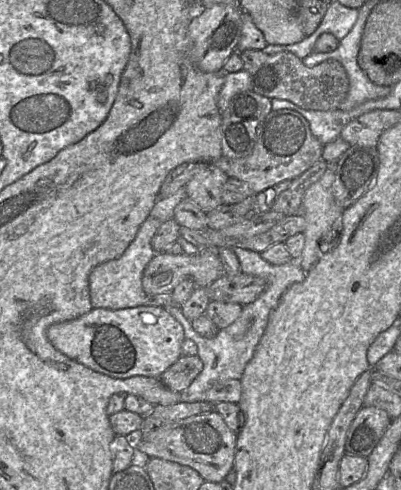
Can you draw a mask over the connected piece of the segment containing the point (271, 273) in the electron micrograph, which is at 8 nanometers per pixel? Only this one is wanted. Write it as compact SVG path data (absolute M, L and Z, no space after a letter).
M239 245L232 247L232 251L237 256L243 273L259 276L267 282L263 293L254 302L243 306L242 314L236 321L225 329L219 330L214 338L206 338L199 335L192 328L191 321L183 315L180 307L174 304L164 307L182 325L185 338L196 343L197 356L203 362L201 373L187 389L180 393L180 402L195 402L195 399L191 396L204 392L219 381L240 380L242 378L244 369L252 359L256 347L266 330L269 317L277 307L281 296L291 285L302 282L307 274L297 261L291 261L284 265L272 265L264 260L260 253L241 248Z

